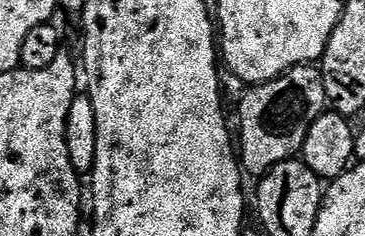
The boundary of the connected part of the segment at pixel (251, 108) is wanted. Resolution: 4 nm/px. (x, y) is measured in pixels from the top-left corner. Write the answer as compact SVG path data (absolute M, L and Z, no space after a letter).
M300 64L297 68L290 68L283 76L270 80L267 84L251 86L246 89L243 101L239 104L239 132L237 128L237 148L241 153L241 164L255 175L262 178L281 162L298 157L303 150L303 143L317 118L321 118L328 111L329 101L323 73L311 64Z

